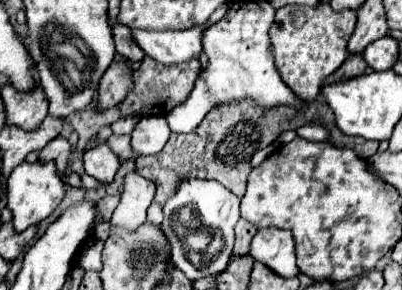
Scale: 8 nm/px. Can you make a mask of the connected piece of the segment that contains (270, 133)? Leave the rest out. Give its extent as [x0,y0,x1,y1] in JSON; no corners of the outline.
[135,99,379,207]

